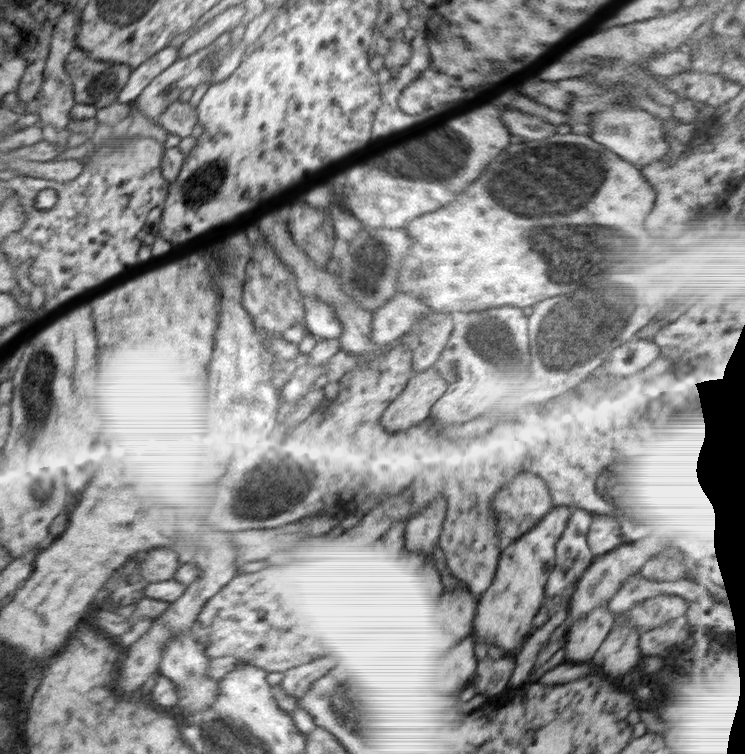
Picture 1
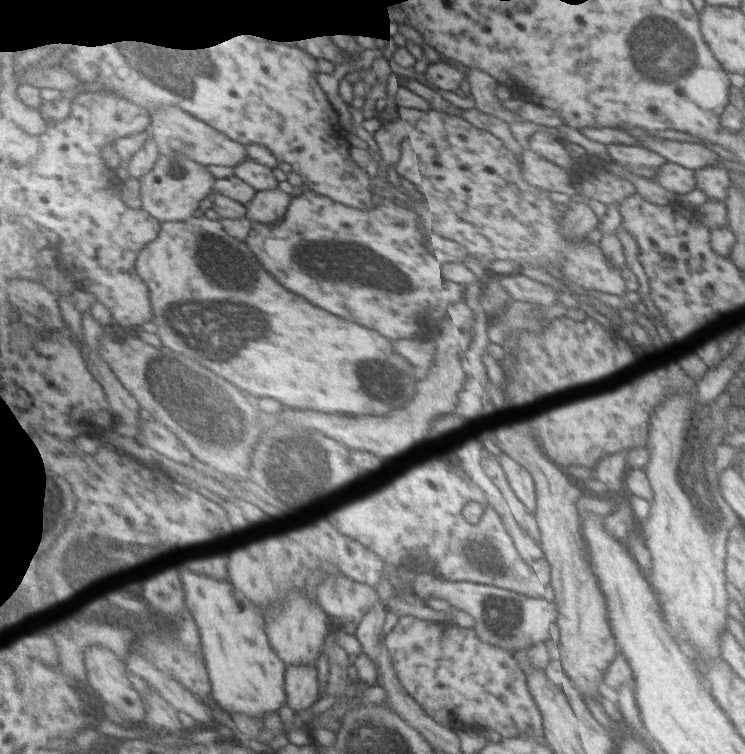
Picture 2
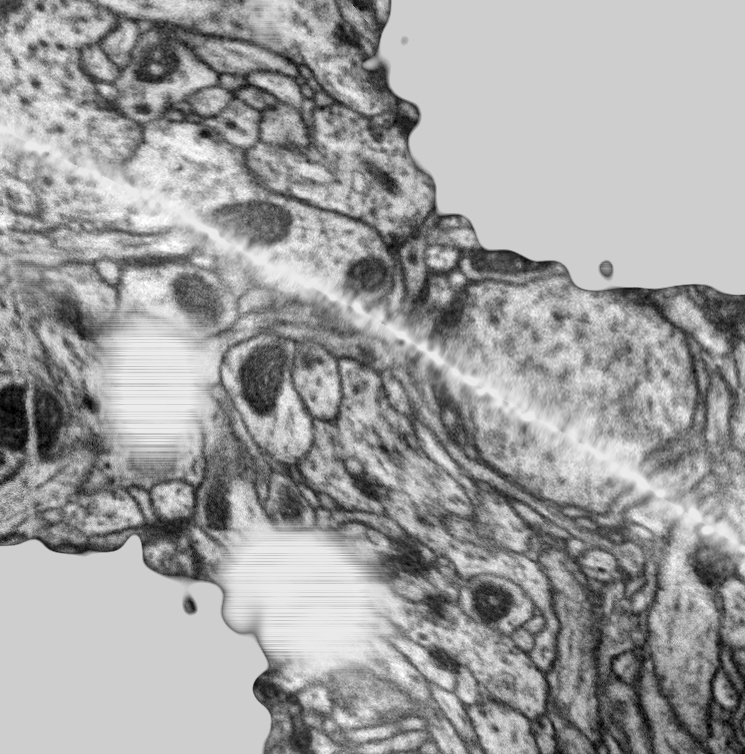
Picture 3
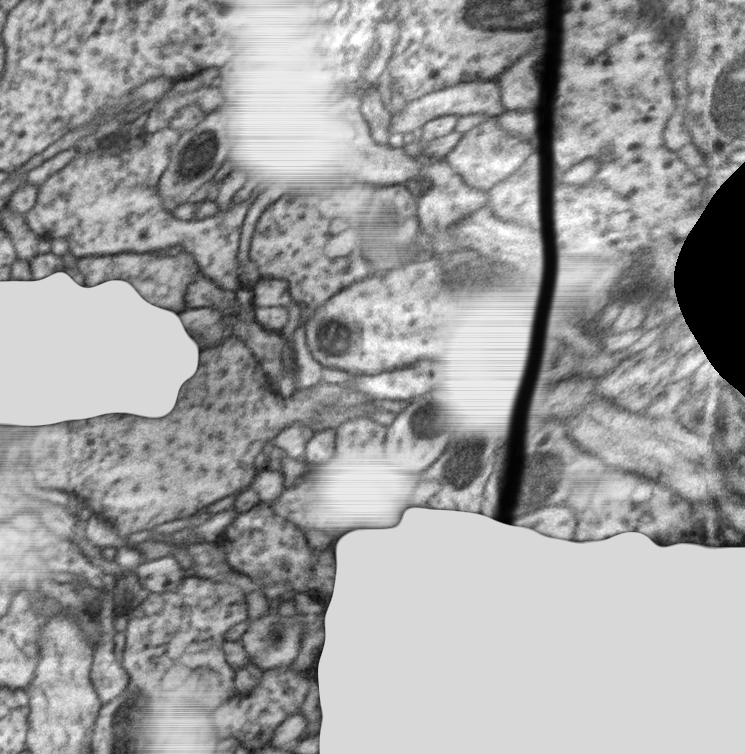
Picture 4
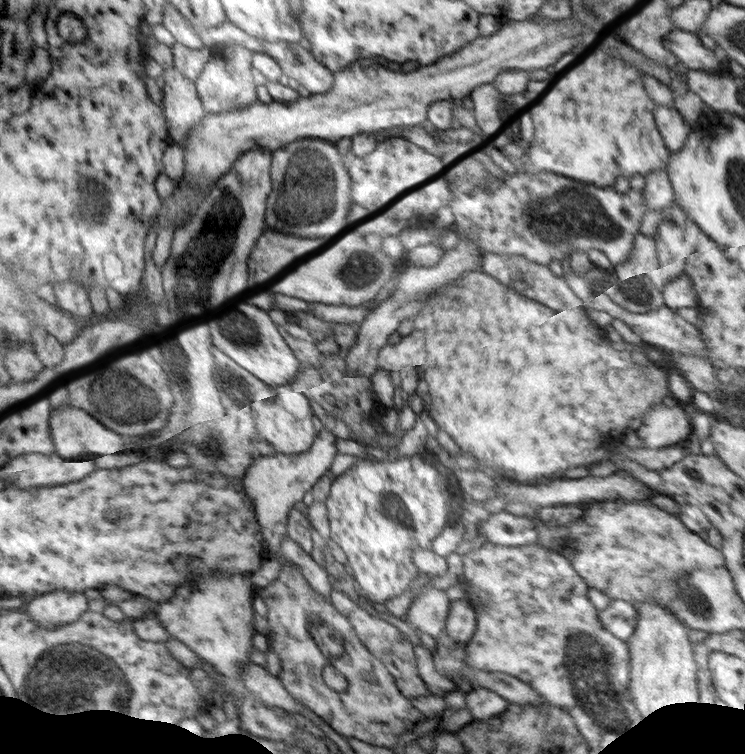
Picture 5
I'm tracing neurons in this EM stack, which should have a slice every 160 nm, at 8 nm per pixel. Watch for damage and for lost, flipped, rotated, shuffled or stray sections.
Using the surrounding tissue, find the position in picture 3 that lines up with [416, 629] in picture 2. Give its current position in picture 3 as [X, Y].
[394, 585]

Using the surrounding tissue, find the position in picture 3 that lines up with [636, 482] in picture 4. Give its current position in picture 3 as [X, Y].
[93, 480]

